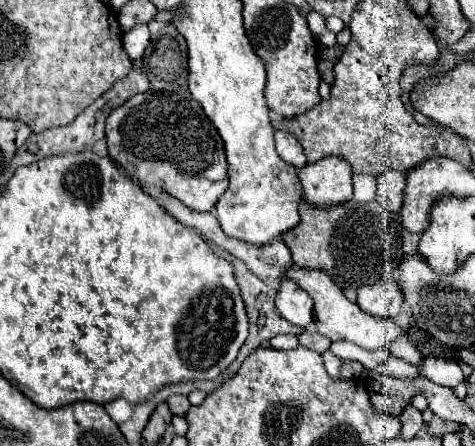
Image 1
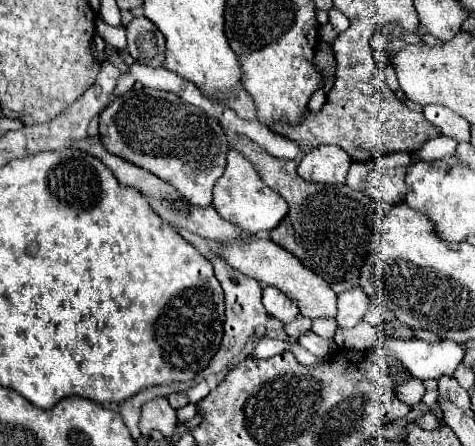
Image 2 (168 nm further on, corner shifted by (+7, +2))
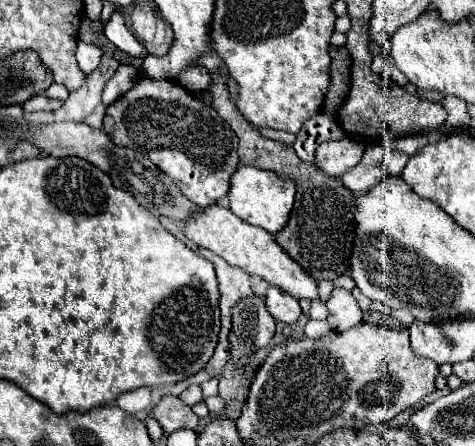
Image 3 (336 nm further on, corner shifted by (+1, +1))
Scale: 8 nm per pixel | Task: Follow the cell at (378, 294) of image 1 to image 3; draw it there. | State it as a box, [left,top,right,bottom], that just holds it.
[327,288,361,330]

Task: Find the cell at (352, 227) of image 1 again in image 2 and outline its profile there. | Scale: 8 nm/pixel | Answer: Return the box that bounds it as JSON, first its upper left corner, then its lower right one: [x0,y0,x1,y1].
[233,135,379,285]

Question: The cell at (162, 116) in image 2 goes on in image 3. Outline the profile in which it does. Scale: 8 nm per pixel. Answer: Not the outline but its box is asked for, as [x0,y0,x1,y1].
[103,76,239,208]

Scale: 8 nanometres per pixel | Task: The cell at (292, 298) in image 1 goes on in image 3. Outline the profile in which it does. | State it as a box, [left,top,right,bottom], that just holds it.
[265,286,301,324]

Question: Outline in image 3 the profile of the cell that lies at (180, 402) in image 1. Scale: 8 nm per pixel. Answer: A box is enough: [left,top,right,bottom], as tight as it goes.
[179,386,203,406]

